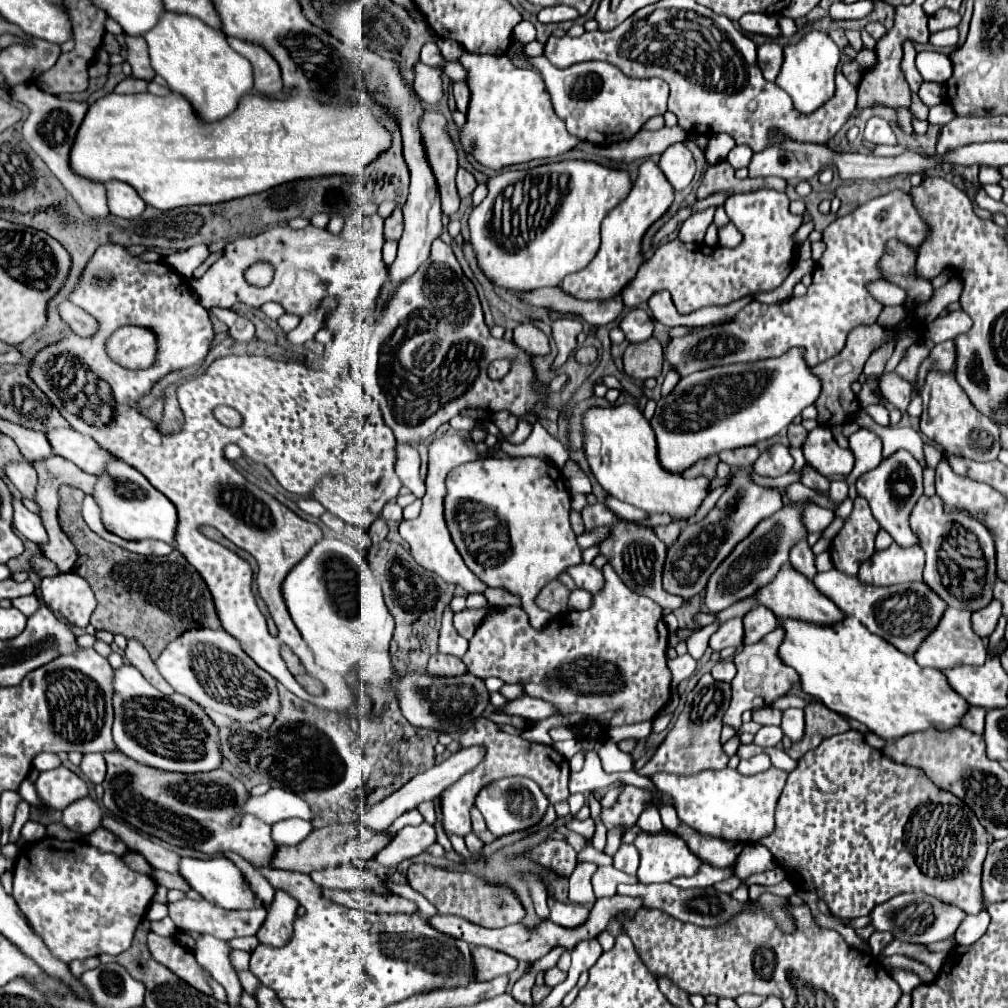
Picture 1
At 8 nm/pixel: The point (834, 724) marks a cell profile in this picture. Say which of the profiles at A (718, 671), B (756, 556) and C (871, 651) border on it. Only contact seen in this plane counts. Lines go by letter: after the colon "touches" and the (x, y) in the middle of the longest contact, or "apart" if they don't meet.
A: apart
B: apart
C: touches (830, 709)

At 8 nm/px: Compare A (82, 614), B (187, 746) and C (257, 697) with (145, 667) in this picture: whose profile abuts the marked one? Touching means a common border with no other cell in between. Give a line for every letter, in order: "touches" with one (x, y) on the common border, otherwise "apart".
A: apart
B: touches (147, 681)
C: touches (162, 677)

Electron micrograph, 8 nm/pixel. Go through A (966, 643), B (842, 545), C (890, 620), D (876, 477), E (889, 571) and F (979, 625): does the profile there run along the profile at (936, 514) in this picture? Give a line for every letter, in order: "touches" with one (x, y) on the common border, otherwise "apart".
A: touches (960, 609)
B: apart
C: touches (935, 593)
D: touches (909, 522)
E: touches (924, 561)
F: touches (983, 607)

